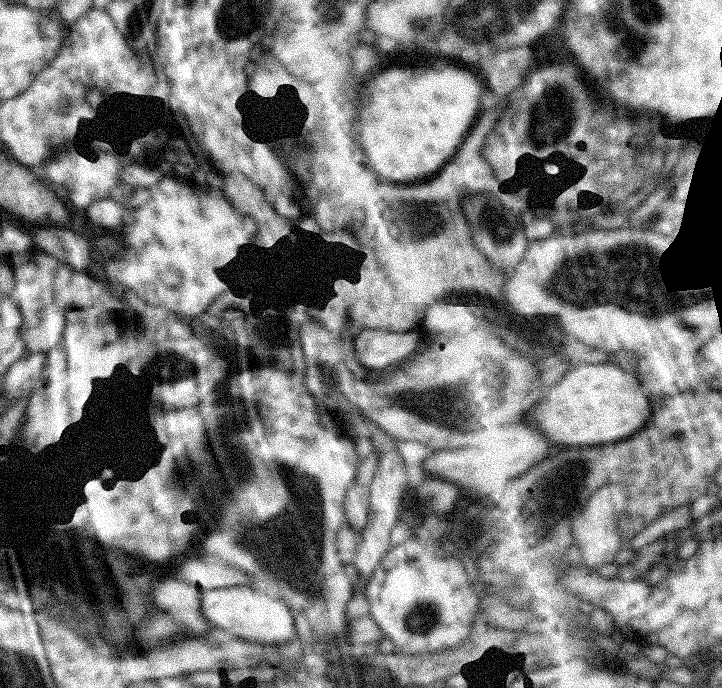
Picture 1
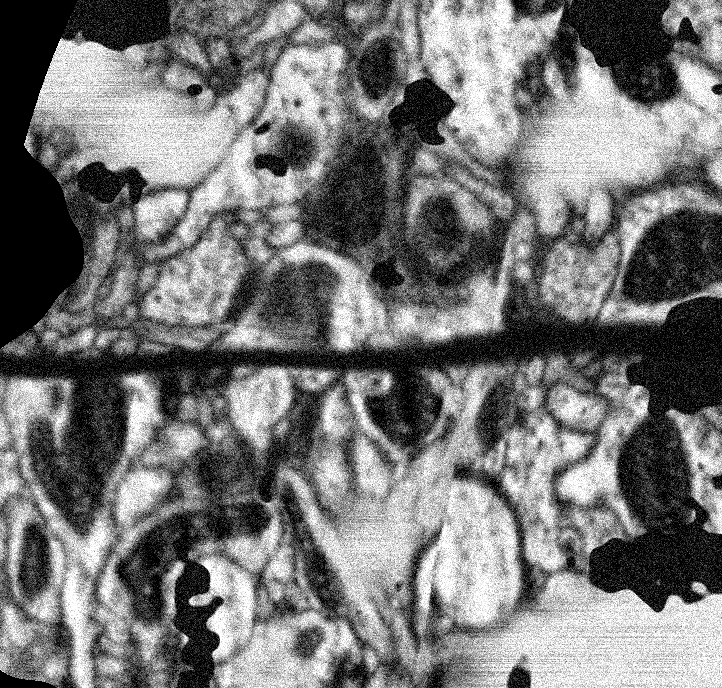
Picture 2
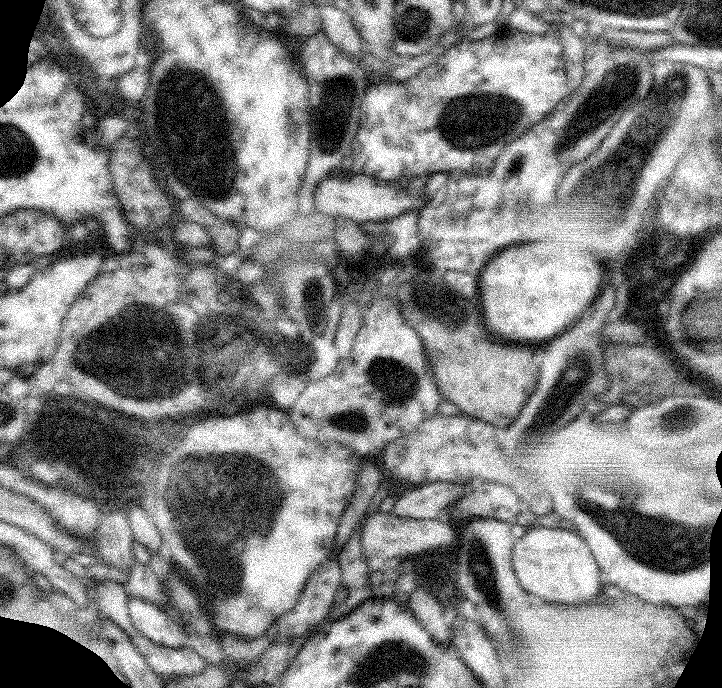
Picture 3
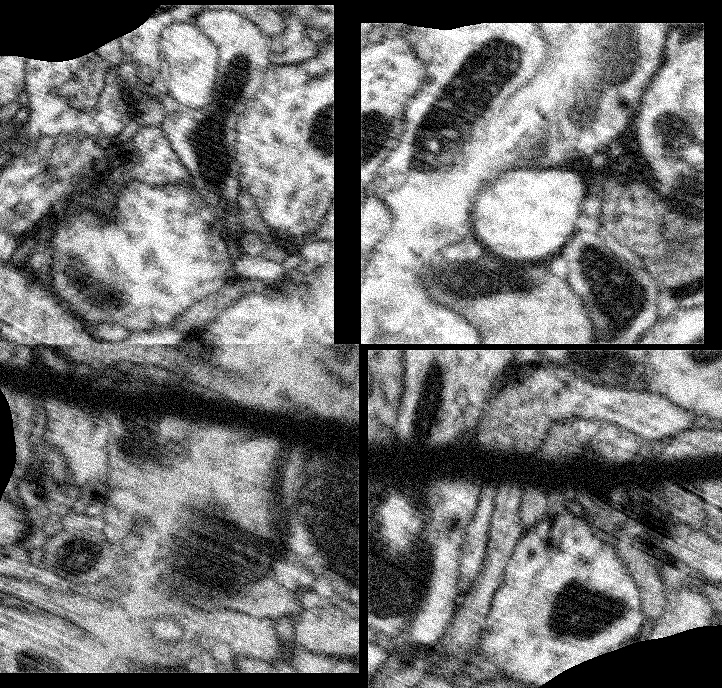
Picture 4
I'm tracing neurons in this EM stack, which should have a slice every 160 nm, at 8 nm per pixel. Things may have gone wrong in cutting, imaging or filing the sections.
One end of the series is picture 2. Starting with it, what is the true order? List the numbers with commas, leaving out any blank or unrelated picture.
2, 3, 4, 1

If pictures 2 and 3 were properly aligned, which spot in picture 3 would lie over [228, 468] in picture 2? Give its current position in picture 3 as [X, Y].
[432, 550]

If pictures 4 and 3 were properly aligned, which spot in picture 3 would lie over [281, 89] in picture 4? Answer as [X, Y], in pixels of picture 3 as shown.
[446, 62]

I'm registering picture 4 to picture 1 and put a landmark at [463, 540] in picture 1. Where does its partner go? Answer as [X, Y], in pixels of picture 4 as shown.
[600, 515]

